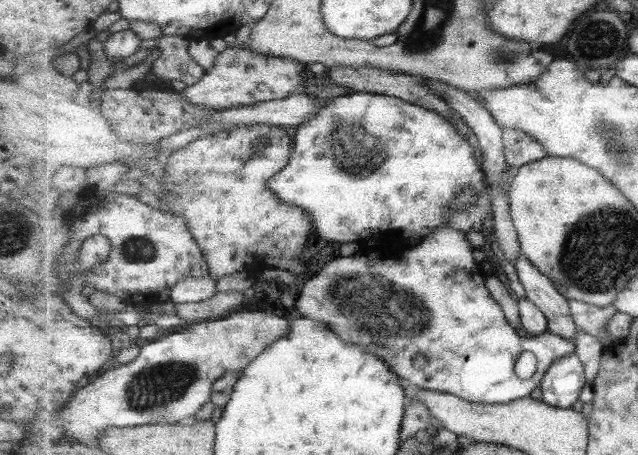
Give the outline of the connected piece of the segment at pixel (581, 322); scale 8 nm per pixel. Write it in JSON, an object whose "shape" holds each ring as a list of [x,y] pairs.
{"shape":[[[571,300],[570,305],[579,327],[585,329],[587,333],[599,337],[607,348],[615,345],[607,332],[607,325],[619,312],[619,308],[615,304],[608,307],[598,307],[578,300]]]}

